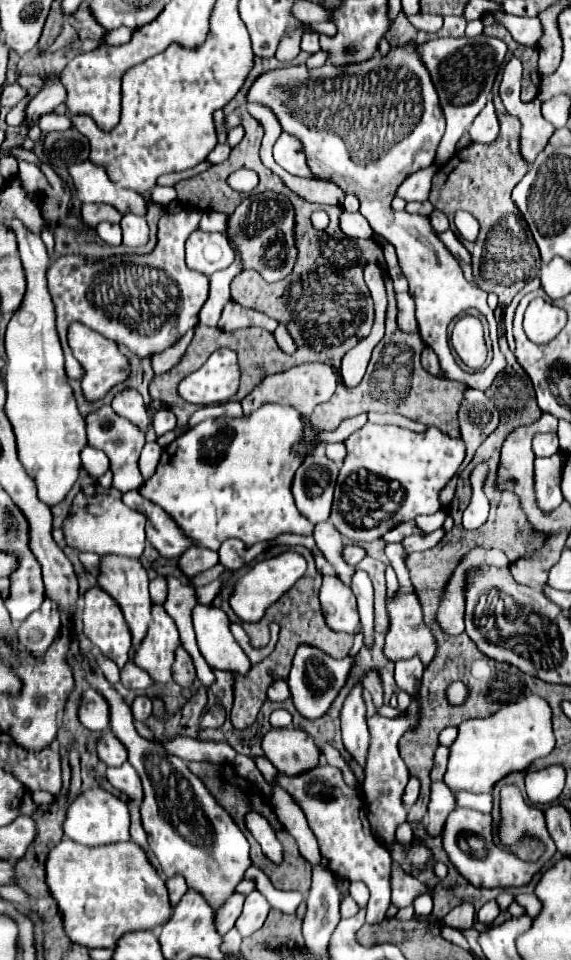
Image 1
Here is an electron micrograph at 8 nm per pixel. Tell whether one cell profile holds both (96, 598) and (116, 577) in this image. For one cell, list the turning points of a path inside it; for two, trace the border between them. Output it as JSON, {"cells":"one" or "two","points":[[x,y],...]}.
{"cells":"two","points":[[96,584],[101,586],[101,589],[113,597],[119,604],[132,635],[132,647]]}

